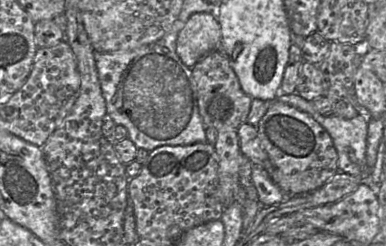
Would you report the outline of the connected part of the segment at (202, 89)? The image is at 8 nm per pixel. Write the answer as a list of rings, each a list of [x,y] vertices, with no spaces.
[[[215,49],[209,52],[191,69],[197,87],[199,113],[205,127],[212,126],[217,130],[223,126],[238,128],[246,122],[253,99],[242,90],[223,50]]]

